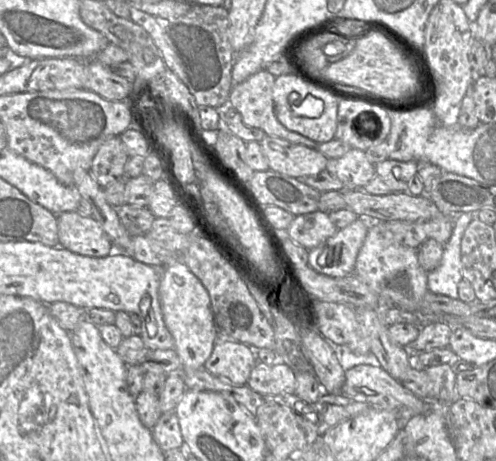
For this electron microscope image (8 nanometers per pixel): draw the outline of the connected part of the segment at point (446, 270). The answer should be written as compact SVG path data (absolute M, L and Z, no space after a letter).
M463 212L454 220L450 239L444 245L440 265L427 274L428 291L458 299L458 285L463 279L461 264L461 240L470 222L477 218L477 212Z

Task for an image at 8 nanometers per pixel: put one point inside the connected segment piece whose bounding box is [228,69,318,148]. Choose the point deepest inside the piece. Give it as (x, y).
(253, 100)

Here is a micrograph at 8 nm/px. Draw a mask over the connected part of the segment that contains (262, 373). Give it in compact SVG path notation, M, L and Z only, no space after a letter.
M257 362L247 385L262 395L291 395L296 389L296 373L284 362L273 365Z

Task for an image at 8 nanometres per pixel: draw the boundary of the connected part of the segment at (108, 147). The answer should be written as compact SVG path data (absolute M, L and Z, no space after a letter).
M119 137L108 138L95 154L89 173L101 188L125 177L124 166L129 156Z

